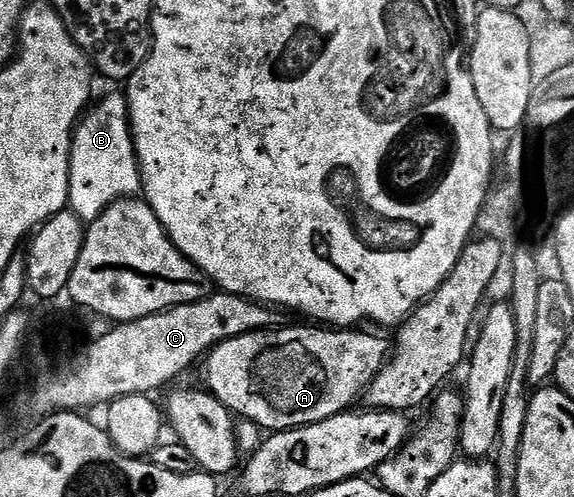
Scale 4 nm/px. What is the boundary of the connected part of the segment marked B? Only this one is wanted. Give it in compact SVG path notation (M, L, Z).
M111 94L94 106L76 125L71 138L68 207L80 221L92 222L112 203L134 197L142 187L135 145L132 144L130 122L127 116L127 99L122 94Z

